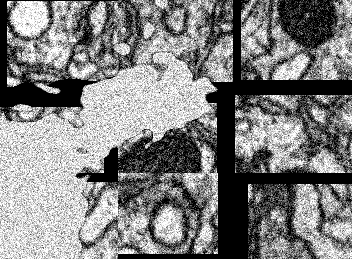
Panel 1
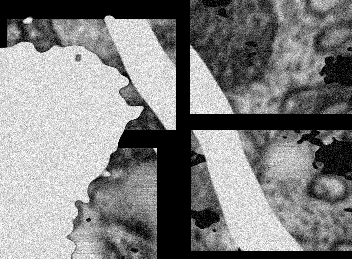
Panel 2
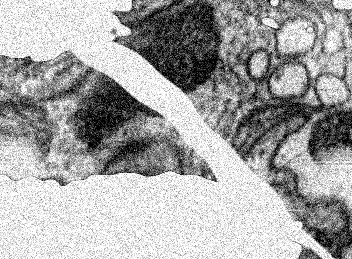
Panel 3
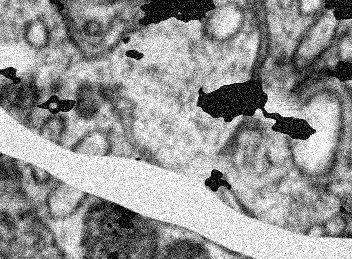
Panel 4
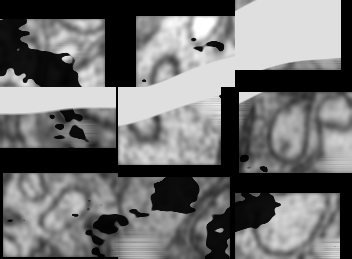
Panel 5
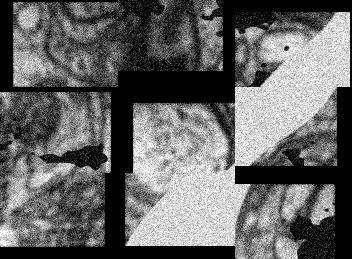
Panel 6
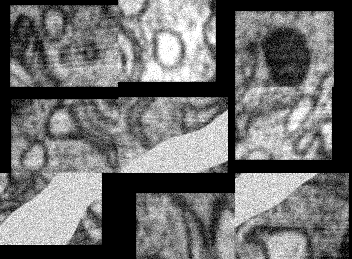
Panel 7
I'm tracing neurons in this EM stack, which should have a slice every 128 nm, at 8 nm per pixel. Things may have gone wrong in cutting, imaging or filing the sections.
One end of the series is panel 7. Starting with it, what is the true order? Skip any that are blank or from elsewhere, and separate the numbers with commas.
7, 1, 5, 4, 6, 3, 2

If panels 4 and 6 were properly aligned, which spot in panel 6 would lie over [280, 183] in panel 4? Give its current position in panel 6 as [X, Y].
[270, 257]

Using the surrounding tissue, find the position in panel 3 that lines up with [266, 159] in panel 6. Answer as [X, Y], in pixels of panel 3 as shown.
[238, 143]

